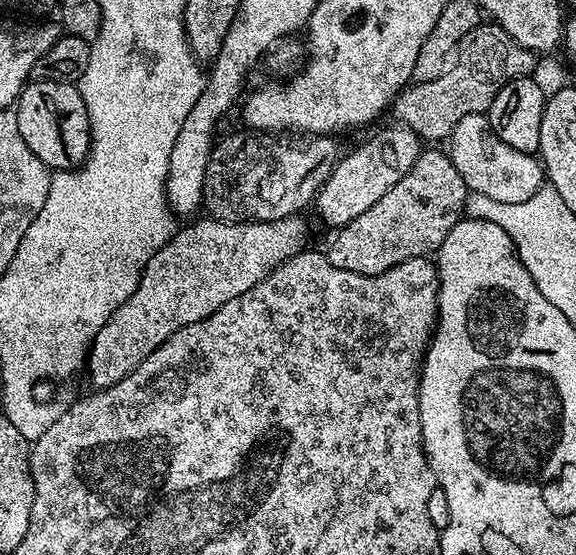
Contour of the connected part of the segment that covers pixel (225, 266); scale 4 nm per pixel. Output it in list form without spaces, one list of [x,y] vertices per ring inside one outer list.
[[[303,216],[273,221],[217,221],[203,219],[193,225],[181,224],[160,250],[144,265],[138,287],[105,325],[88,347],[86,374],[96,389],[118,383],[146,355],[150,355],[174,331],[206,319],[222,303],[250,291],[266,275],[294,255],[305,252],[308,225]]]

